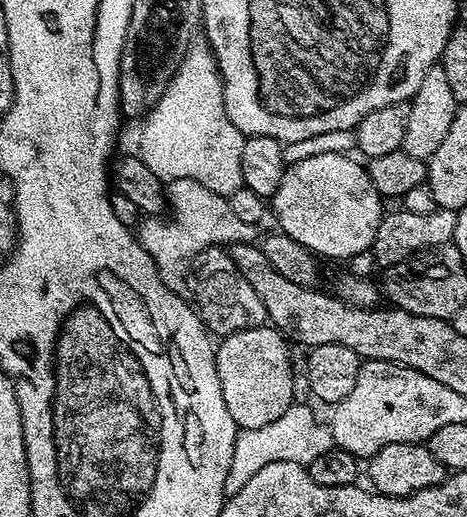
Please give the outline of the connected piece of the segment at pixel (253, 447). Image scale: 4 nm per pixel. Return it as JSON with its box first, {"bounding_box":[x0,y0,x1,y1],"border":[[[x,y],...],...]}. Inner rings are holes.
{"bounding_box":[225,404,333,496],"border":[[[293,404],[280,415],[275,422],[265,427],[241,429],[237,433],[233,447],[231,466],[225,479],[225,493],[230,496],[240,491],[253,475],[272,462],[294,462],[305,465],[322,455],[324,451],[333,448],[333,437],[329,428],[318,421],[311,406],[307,404]]]}

